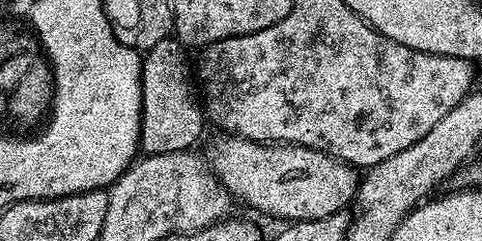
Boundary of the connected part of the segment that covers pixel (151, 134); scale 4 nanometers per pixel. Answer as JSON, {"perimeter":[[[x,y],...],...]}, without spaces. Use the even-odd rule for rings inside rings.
{"perimeter":[[[169,37],[158,41],[158,45],[147,48],[143,52],[140,65],[142,81],[142,109],[140,110],[140,145],[144,155],[161,155],[162,153],[178,153],[195,148],[200,134],[206,128],[206,116],[201,100],[198,98],[198,87],[194,75],[188,72],[186,48],[179,39]]]}

